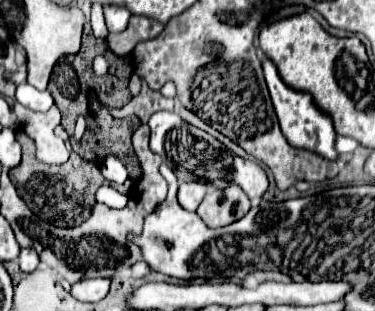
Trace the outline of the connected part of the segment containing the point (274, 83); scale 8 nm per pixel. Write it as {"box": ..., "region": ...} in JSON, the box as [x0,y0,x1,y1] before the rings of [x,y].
{"box":[262,57,338,161],"region":[[[262,57],[262,69],[264,69],[264,79],[266,79],[266,85],[268,85],[268,91],[270,91],[270,99],[272,99],[272,105],[274,105],[274,111],[276,111],[276,117],[278,117],[278,123],[280,123],[280,129],[282,129],[286,141],[292,147],[312,151],[312,153],[328,159],[328,161],[336,161],[338,159],[338,153],[334,149],[336,131],[334,131],[334,125],[332,125],[330,115],[324,113],[314,103],[314,99],[312,99],[310,93],[296,91],[296,89],[288,87],[282,81],[282,77],[278,75],[276,65],[268,57]]]}

